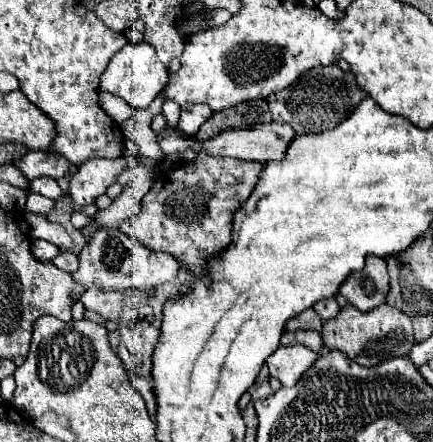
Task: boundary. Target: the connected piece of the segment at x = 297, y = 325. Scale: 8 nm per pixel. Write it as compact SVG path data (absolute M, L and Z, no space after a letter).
M309 308L309 310L303 310L301 314L293 316L291 320L287 320L285 330L287 332L293 332L293 330L321 330L321 324L323 324L323 320L317 316L317 312L313 308Z

